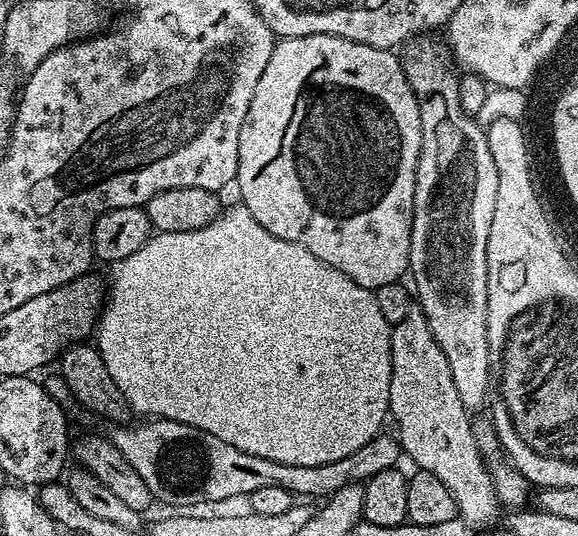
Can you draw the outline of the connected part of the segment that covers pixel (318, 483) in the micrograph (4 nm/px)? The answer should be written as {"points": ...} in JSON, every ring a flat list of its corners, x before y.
{"points":[[149,418,147,421,136,421,129,427,116,425,110,438,112,443,130,461,134,473,146,481,153,500,157,504,169,503,172,509,192,509,195,503,220,503,223,499,247,497,254,489,266,489,269,485,278,485,286,489,293,497,309,495,312,499,327,500,342,485,357,481,366,481,383,471,391,471,402,459,402,448,399,438,392,439,387,433,376,435,362,449,326,465,282,465,270,461,266,455,254,457,254,453,242,453,234,445,226,445,222,437,206,433,197,427,191,427,178,421]]}

